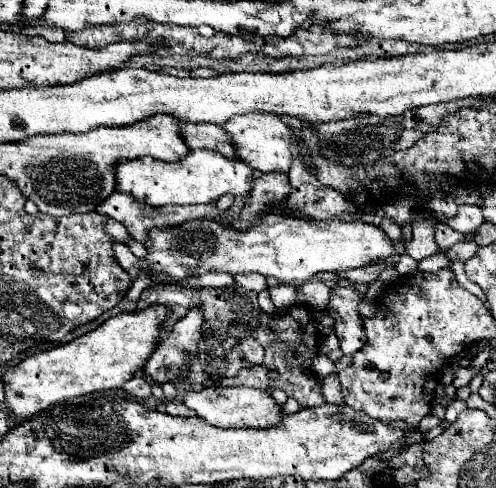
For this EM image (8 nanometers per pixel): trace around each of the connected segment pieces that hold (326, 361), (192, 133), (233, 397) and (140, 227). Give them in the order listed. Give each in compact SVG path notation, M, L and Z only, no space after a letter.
M316 354L312 359L312 372L320 378L323 378L334 372L335 362L328 357L321 357Z
M186 122L186 124L180 124L180 134L184 136L190 150L206 148L206 150L220 152L222 156L228 156L230 160L238 158L228 132L224 132L224 128L218 124L190 124L190 122Z
M196 388L184 396L184 404L202 420L218 428L266 428L276 426L282 412L270 394L256 388Z
M114 192L112 196L108 196L108 200L104 200L104 204L98 204L96 212L122 222L126 226L128 234L132 238L136 238L138 242L144 242L148 230L152 230L152 228L176 226L176 224L182 224L182 222L192 220L192 218L214 218L214 220L222 218L222 212L218 210L216 204L204 204L204 206L176 206L176 204L172 204L172 206L164 206L164 208L150 208L146 204L138 204L136 200L132 200L132 196L118 194L118 192Z

